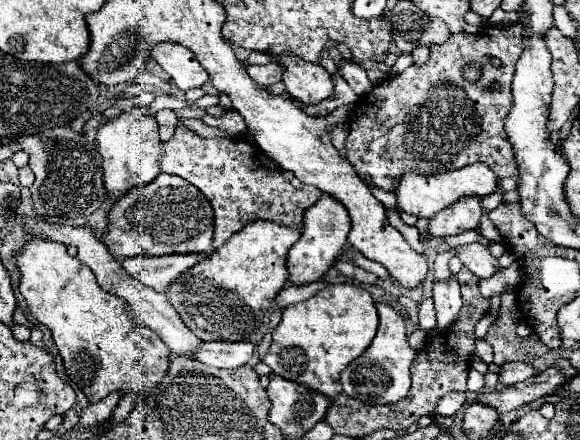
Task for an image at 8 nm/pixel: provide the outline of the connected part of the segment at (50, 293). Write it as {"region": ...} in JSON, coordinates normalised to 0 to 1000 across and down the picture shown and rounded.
{"region":[[[59,539],[38,557],[28,580],[28,602],[34,616],[31,657],[45,680],[52,716],[90,752],[90,770],[107,807],[117,857],[145,889],[155,916],[176,911],[193,889],[259,889],[286,852],[293,830],[290,784],[259,743],[241,734],[214,680],[166,652],[166,630],[155,607],[138,598],[134,584],[121,584],[114,575],[114,557]]]}

